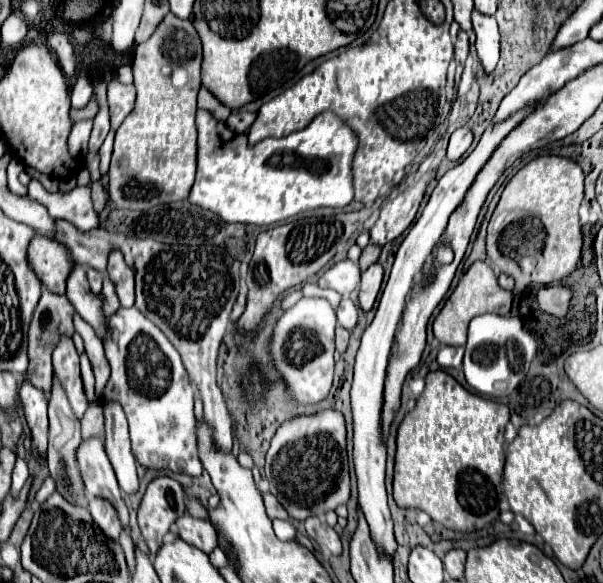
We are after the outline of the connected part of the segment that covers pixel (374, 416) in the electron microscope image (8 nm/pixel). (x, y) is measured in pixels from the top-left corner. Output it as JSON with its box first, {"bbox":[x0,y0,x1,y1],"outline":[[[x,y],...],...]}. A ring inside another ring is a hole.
{"bbox":[351,96,549,556],"outline":[[[545,96],[537,104],[529,104],[527,108],[517,110],[515,114],[511,114],[509,118],[505,118],[501,122],[491,122],[485,128],[477,148],[467,158],[463,158],[455,168],[451,168],[443,174],[443,178],[437,182],[437,186],[435,186],[435,190],[425,206],[421,218],[413,224],[407,238],[399,246],[399,250],[395,254],[393,268],[391,268],[391,276],[389,276],[387,286],[385,286],[381,300],[379,300],[377,314],[375,314],[373,322],[367,326],[367,330],[363,332],[361,346],[359,346],[357,356],[355,356],[355,374],[353,374],[353,386],[351,386],[353,464],[355,464],[355,476],[357,476],[357,488],[359,488],[359,506],[361,506],[363,516],[371,528],[373,540],[377,542],[379,550],[387,552],[389,556],[393,556],[397,544],[393,538],[393,522],[391,522],[391,514],[389,514],[389,506],[387,506],[387,492],[385,492],[385,440],[383,440],[383,432],[381,432],[381,412],[383,412],[383,388],[385,388],[385,378],[387,378],[389,352],[391,352],[391,346],[395,340],[397,324],[399,324],[403,308],[405,308],[405,298],[411,290],[415,272],[419,272],[419,268],[423,266],[423,262],[431,254],[433,246],[443,236],[449,216],[455,212],[455,208],[459,208],[459,204],[467,196],[477,174],[483,170],[483,164],[489,162],[491,154],[497,150],[497,146],[503,142],[503,138],[507,138],[511,134],[511,130],[517,128],[531,112],[535,112],[539,106],[543,106],[547,98],[549,96]]]}

